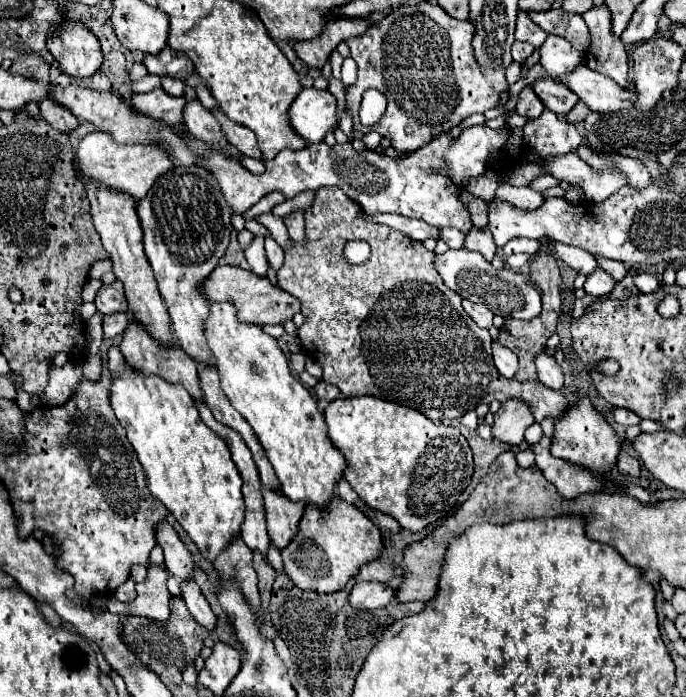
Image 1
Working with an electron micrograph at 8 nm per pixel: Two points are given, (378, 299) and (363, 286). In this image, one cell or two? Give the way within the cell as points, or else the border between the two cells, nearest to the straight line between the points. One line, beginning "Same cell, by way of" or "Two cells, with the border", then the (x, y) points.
Same cell, by way of (373, 290)

